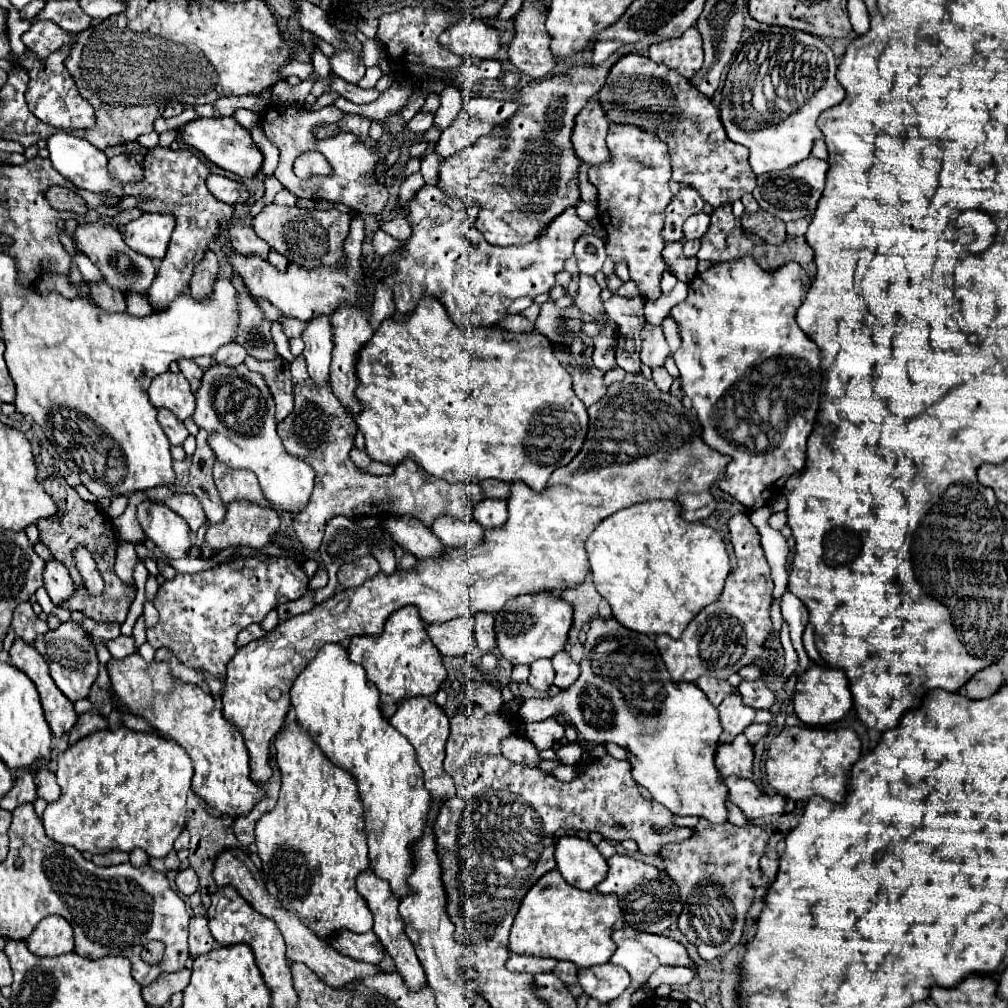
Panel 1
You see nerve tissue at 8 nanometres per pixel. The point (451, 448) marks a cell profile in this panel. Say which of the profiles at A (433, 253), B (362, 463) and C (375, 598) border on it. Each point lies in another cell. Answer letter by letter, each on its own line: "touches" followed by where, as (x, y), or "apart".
A: touches (446, 311)
B: touches (377, 459)
C: touches (558, 466)

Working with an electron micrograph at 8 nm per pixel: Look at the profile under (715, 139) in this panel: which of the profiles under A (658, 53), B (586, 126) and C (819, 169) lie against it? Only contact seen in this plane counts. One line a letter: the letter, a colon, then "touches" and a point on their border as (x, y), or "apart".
A: touches (669, 67)
B: touches (603, 111)
C: touches (755, 183)

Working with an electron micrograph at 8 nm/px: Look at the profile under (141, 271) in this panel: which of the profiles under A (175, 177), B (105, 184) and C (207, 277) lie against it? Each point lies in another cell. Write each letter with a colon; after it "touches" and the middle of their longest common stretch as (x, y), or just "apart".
A: touches (154, 278)
B: apart
C: apart

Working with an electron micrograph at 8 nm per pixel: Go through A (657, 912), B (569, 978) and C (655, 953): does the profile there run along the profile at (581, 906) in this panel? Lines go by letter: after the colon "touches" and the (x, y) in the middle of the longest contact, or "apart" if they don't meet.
A: touches (618, 902)
B: touches (570, 961)
C: touches (613, 941)

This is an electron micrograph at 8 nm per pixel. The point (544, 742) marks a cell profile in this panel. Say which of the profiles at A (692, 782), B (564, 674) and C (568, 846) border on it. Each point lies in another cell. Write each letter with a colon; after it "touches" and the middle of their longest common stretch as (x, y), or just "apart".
A: touches (540, 720)
B: apart
C: apart

